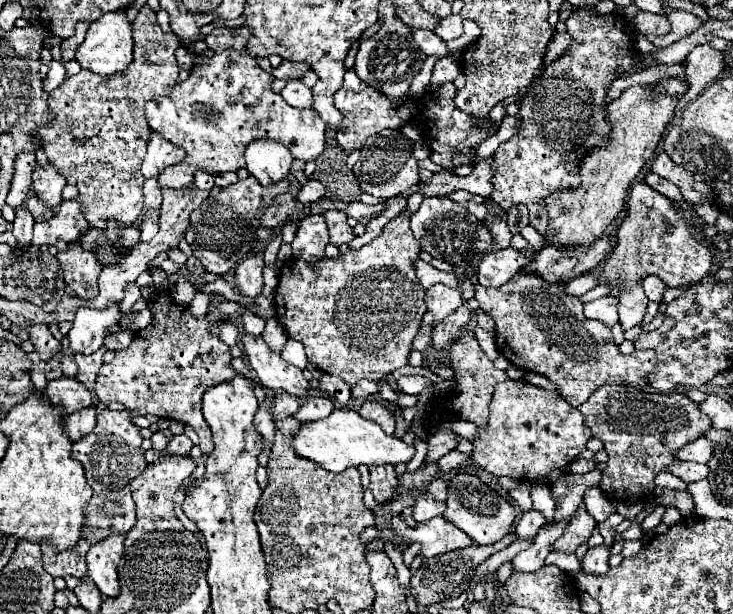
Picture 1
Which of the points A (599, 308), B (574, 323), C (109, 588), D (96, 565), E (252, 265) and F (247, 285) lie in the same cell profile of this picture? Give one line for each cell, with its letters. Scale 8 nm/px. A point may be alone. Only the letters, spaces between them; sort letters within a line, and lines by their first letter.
A
B
C D
E F

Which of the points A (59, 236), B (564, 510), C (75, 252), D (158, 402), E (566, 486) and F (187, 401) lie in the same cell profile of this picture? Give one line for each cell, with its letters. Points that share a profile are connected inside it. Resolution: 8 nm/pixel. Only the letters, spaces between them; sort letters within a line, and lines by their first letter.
A
B E
C
D F

